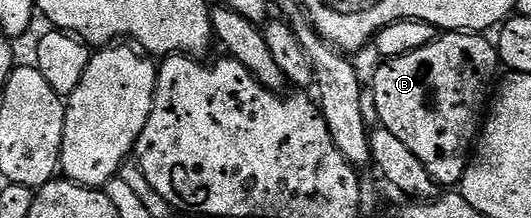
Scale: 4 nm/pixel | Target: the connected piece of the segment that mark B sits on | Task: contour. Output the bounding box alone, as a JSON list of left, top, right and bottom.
[371,32,498,186]

